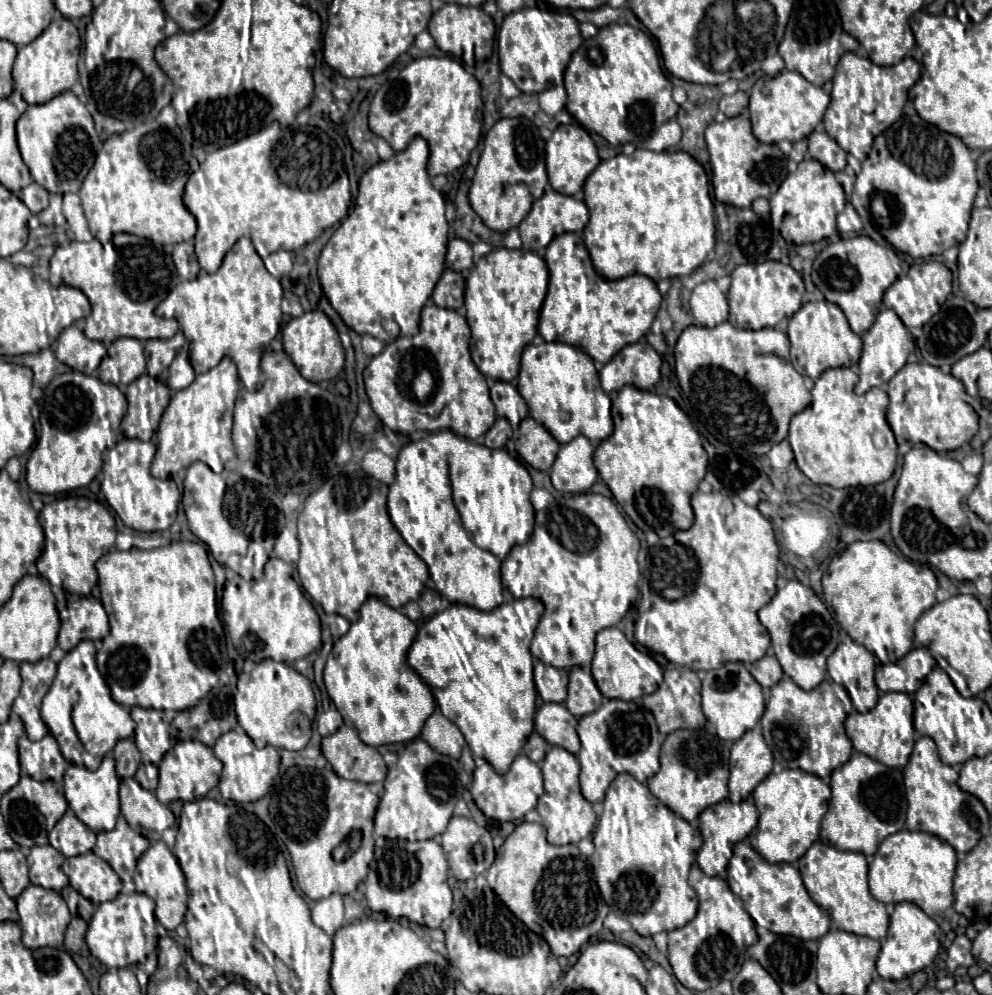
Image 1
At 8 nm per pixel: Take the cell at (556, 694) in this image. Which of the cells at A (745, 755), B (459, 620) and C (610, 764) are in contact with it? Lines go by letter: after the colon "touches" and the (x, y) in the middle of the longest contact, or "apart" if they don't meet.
A: apart
B: touches (533, 677)
C: apart

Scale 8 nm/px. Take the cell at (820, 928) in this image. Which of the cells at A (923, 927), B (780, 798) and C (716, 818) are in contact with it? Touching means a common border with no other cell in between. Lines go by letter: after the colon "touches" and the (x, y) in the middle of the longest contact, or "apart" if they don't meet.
A: apart
B: touches (765, 859)
C: touches (732, 854)

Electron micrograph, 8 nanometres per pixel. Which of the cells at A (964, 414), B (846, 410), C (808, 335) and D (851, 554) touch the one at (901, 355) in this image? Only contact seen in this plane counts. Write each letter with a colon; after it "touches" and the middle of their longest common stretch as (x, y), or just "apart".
A: touches (897, 371)
B: touches (856, 382)
C: touches (861, 351)
D: apart

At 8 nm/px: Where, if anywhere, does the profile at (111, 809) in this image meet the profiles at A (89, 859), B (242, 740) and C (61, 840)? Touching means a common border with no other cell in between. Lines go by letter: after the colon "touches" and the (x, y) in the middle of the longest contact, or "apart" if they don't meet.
A: apart
B: apart
C: touches (81, 821)

